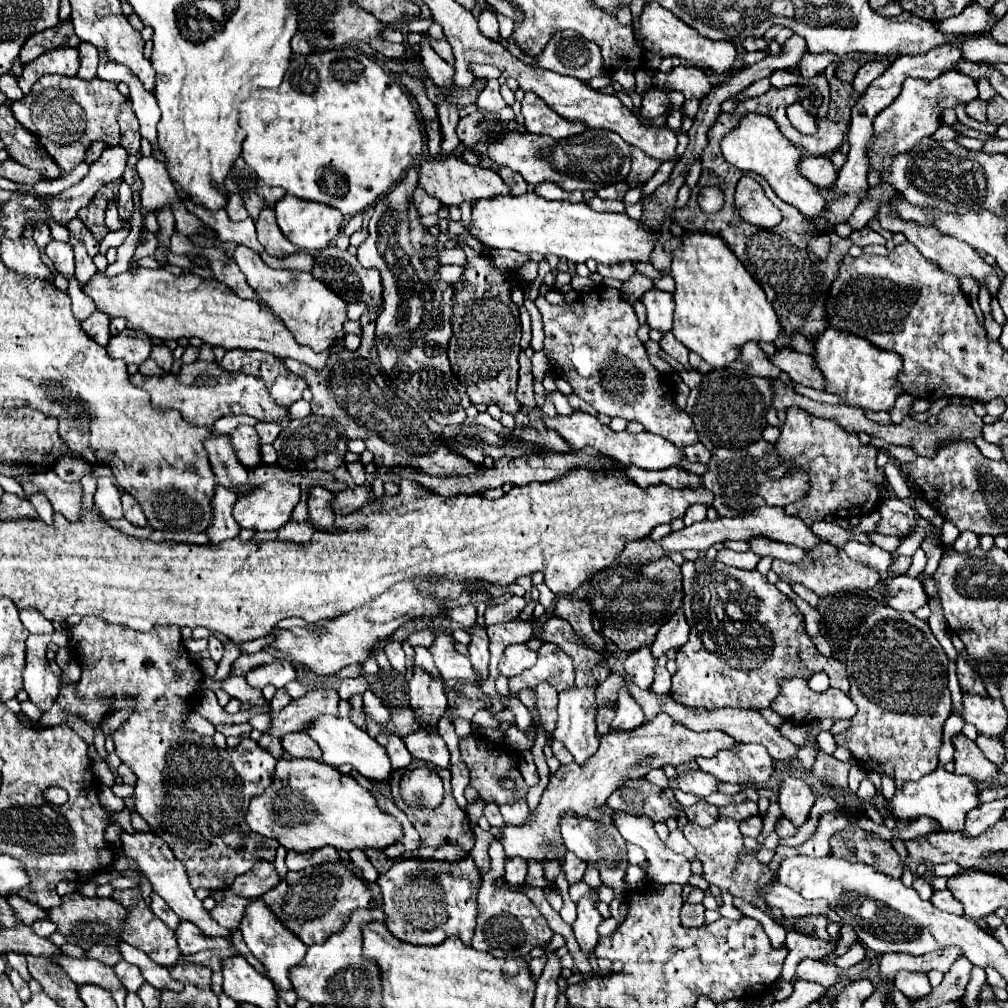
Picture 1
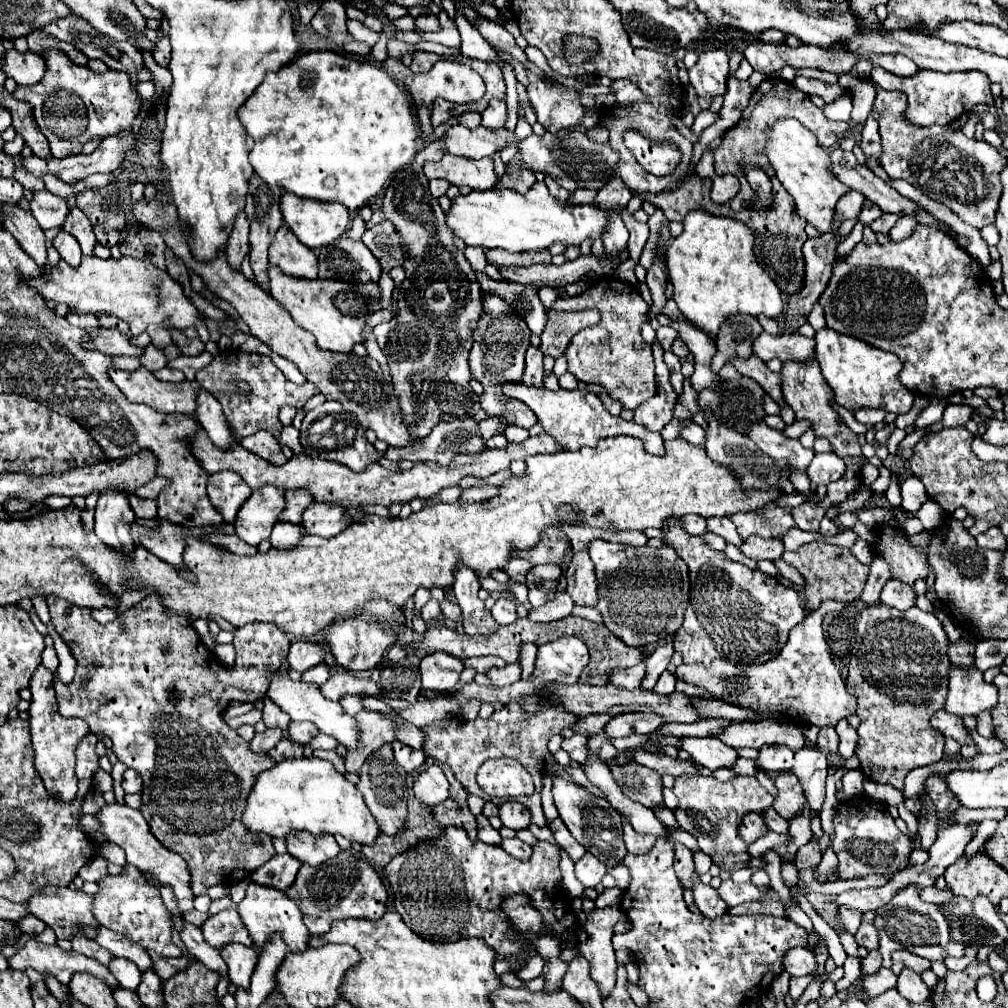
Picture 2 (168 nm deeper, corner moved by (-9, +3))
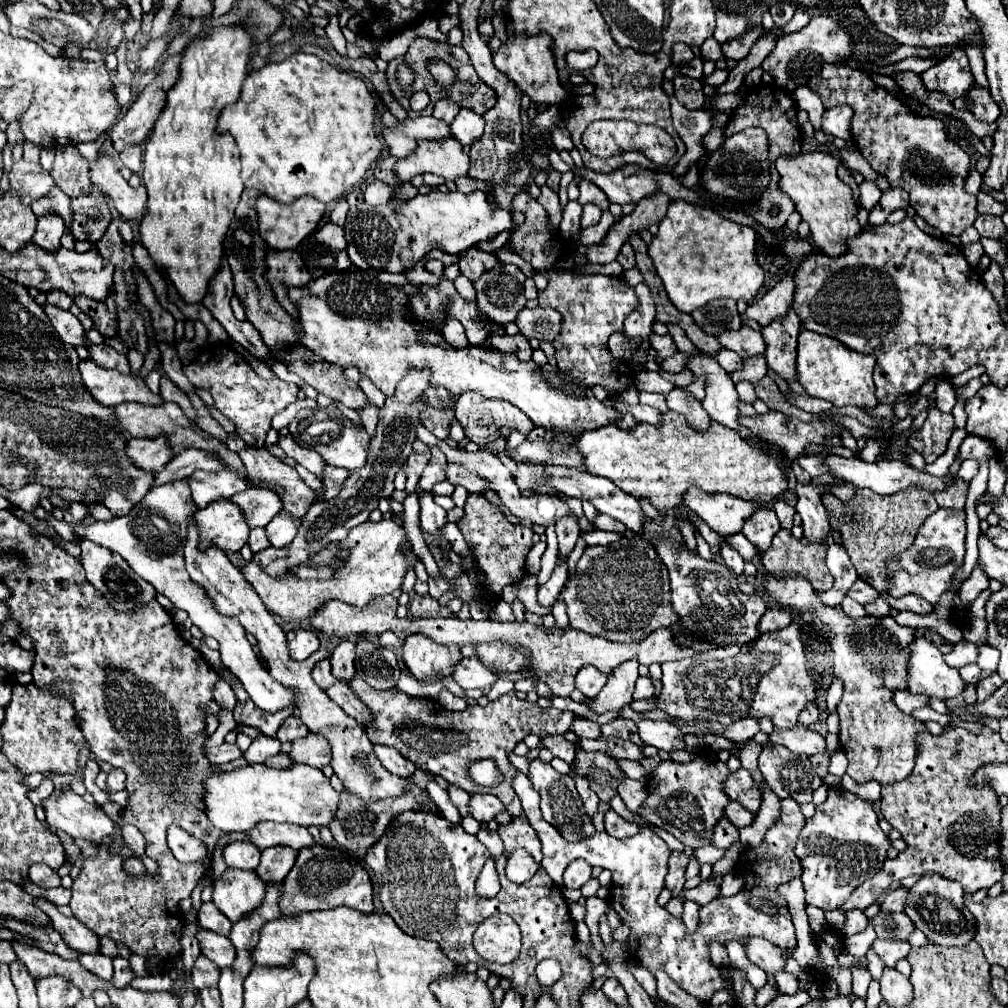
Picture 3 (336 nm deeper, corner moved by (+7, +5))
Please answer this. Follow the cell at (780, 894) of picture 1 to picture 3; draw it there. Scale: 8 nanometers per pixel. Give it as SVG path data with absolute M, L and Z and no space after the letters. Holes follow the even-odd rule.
M706 880L706 882L700 882L696 888L688 890L684 900L694 900L700 906L706 906L708 902L712 902L718 896L720 896L720 886L714 880Z

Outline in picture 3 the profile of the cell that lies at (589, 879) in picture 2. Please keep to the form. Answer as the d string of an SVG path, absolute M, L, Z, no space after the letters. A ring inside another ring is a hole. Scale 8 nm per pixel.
M574 860L568 864L564 872L564 886L566 888L582 888L592 878L592 866L586 860Z

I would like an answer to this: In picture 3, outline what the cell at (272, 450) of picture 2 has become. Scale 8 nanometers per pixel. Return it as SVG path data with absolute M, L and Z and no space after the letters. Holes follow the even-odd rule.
M246 446L242 452L238 452L240 460L246 466L248 476L254 480L254 484L266 482L280 492L280 498L284 502L284 510L296 516L304 516L310 504L314 502L314 490L304 484L304 480L298 476L298 472L272 456L266 448L252 448Z

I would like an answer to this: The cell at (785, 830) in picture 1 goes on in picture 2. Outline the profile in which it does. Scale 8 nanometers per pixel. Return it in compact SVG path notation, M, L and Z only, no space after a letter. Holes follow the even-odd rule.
M766 808L766 810L762 812L762 816L764 816L764 824L768 826L768 830L778 832L778 834L786 834L786 832L788 832L788 820L780 818L780 816L776 814L776 810Z

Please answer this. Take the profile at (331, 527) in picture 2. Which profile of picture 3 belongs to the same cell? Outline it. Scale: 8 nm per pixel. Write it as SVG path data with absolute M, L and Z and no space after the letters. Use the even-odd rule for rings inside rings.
M282 510L266 526L266 536L274 548L284 548L294 540L296 528L300 528L300 524L302 524L300 518L294 518L290 512Z

